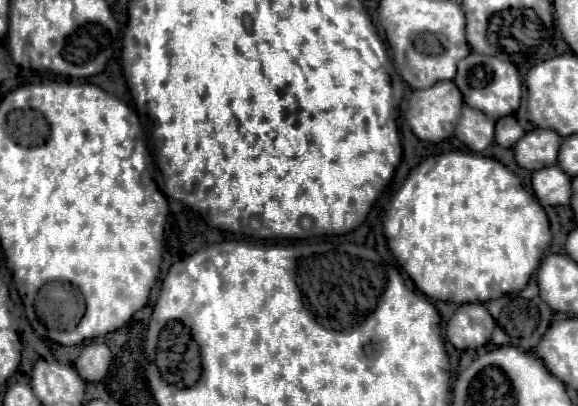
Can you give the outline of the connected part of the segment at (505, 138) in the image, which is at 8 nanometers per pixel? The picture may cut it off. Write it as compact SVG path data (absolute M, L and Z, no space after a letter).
M505 116L503 120L497 120L495 124L495 142L503 148L513 148L515 142L523 136L523 128L517 124L513 116Z

